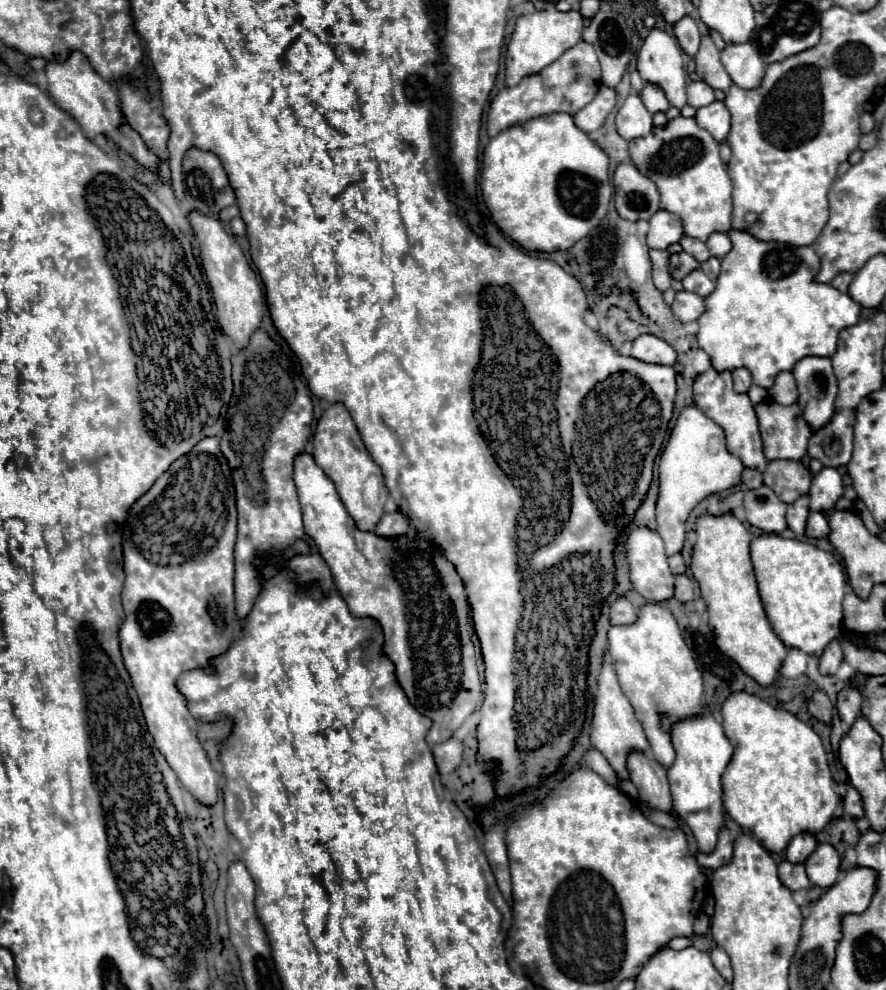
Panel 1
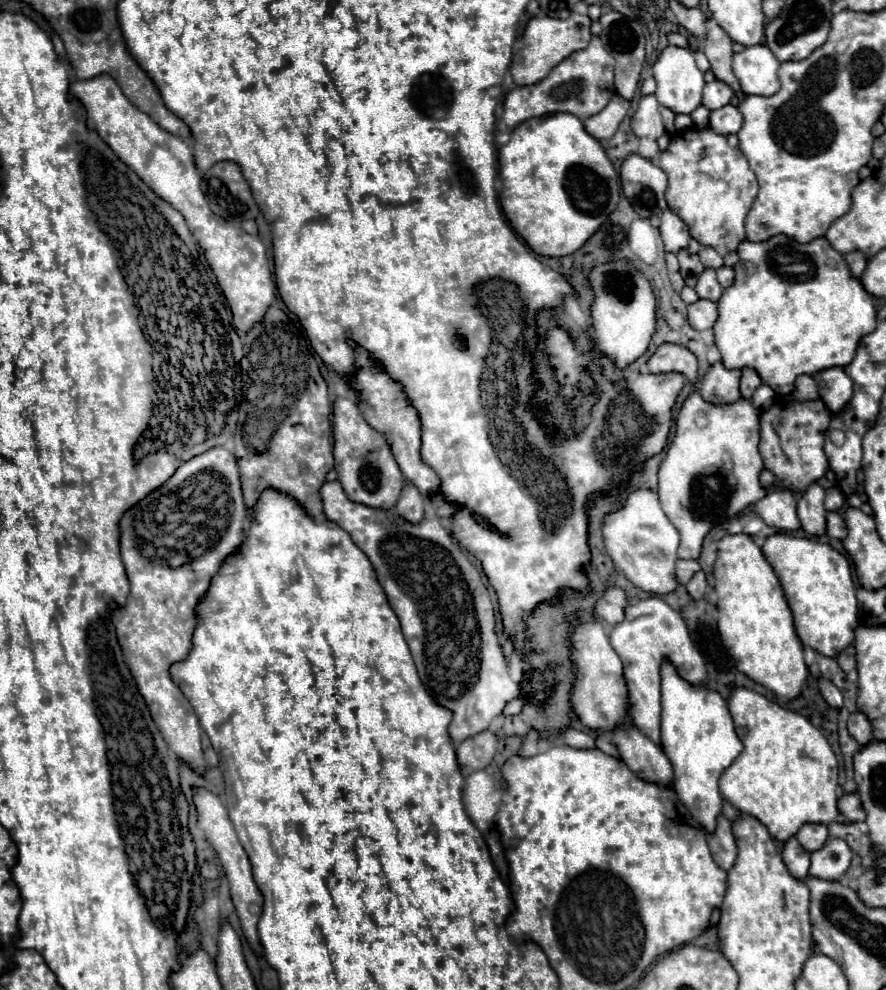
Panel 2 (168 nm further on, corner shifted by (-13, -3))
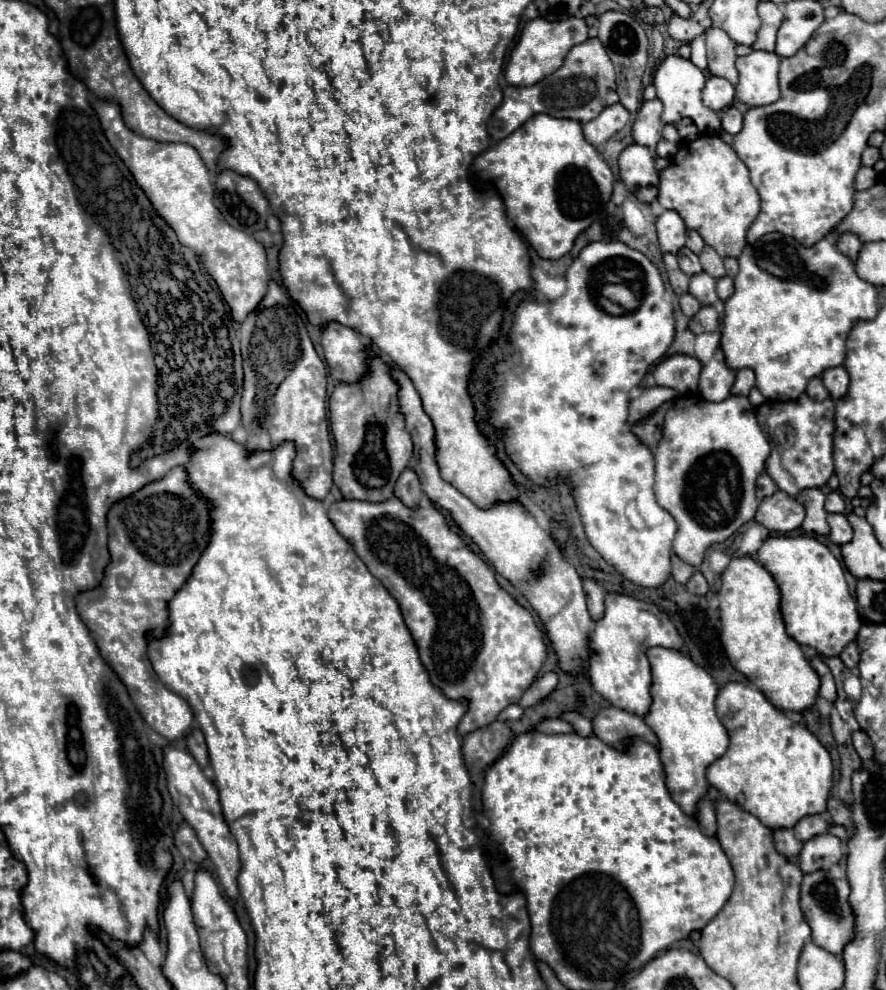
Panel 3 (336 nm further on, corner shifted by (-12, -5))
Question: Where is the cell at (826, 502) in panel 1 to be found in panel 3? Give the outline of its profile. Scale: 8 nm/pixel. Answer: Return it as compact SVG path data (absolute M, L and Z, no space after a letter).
M831 491L827 495L827 513L843 513L845 511L845 499L841 493Z

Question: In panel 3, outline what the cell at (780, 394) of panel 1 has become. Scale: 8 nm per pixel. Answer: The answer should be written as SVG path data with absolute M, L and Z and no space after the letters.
M813 377L809 383L807 383L807 391L805 391L813 401L825 401L829 397L827 389L823 387L821 379L819 377Z

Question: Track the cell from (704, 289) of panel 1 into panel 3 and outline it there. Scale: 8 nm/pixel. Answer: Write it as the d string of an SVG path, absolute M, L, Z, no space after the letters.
M697 273L695 277L691 277L689 293L701 305L715 305L719 301L719 297L715 293L715 279L711 275L707 275L707 273Z

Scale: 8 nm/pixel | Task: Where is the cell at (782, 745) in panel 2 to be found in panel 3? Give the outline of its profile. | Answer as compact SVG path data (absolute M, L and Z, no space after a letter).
M727 683L719 689L717 715L725 725L731 743L727 753L709 765L707 781L719 789L725 799L737 803L749 813L755 813L755 817L759 817L759 821L763 821L771 831L791 829L807 815L825 813L829 791L833 787L833 763L827 749L803 723L793 723L781 709L769 703L759 689L747 683Z

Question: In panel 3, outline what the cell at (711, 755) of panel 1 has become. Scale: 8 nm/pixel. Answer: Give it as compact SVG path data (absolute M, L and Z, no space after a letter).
M653 647L647 651L647 657L653 669L653 703L645 721L659 739L659 757L667 773L667 789L671 797L675 797L675 803L679 803L689 817L695 817L697 805L707 795L709 787L705 779L707 767L715 763L729 745L729 733L715 711L719 687L713 677L685 653Z

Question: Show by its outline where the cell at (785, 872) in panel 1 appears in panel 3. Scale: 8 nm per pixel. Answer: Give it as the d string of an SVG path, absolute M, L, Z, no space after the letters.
M779 829L773 833L775 837L775 849L779 855L787 857L789 861L797 861L801 849L803 849L803 843L795 839L793 835L793 829Z

